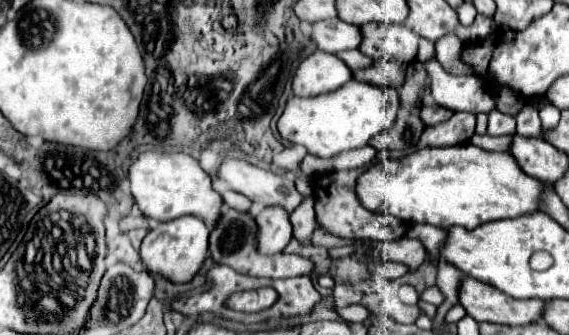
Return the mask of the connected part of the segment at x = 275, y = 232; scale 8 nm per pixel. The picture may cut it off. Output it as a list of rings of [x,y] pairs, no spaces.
[[[265,207],[257,217],[259,225],[259,251],[261,253],[279,253],[287,247],[293,237],[293,225],[289,213],[279,207]]]

